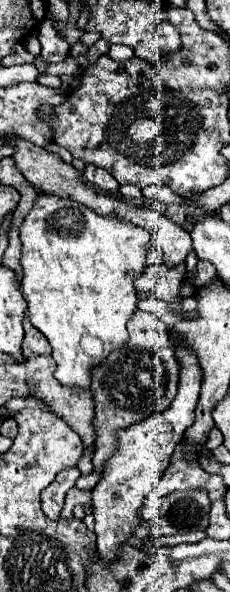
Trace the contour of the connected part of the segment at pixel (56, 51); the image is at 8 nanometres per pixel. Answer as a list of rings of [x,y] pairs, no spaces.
[[[44,20],[44,22],[40,24],[38,40],[40,40],[40,44],[42,44],[40,56],[42,56],[46,62],[62,62],[62,60],[68,56],[70,44],[56,34],[52,20]]]

